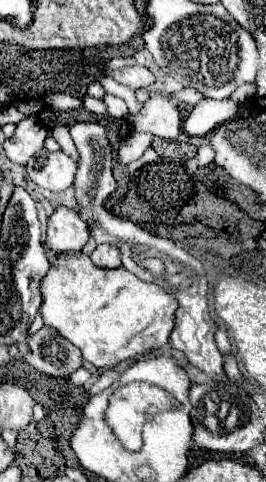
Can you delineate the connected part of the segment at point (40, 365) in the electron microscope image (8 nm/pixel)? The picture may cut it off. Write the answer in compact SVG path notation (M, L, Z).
M43 327L29 337L29 353L25 361L37 371L51 377L69 377L75 369L81 367L81 351L75 349L59 331Z

